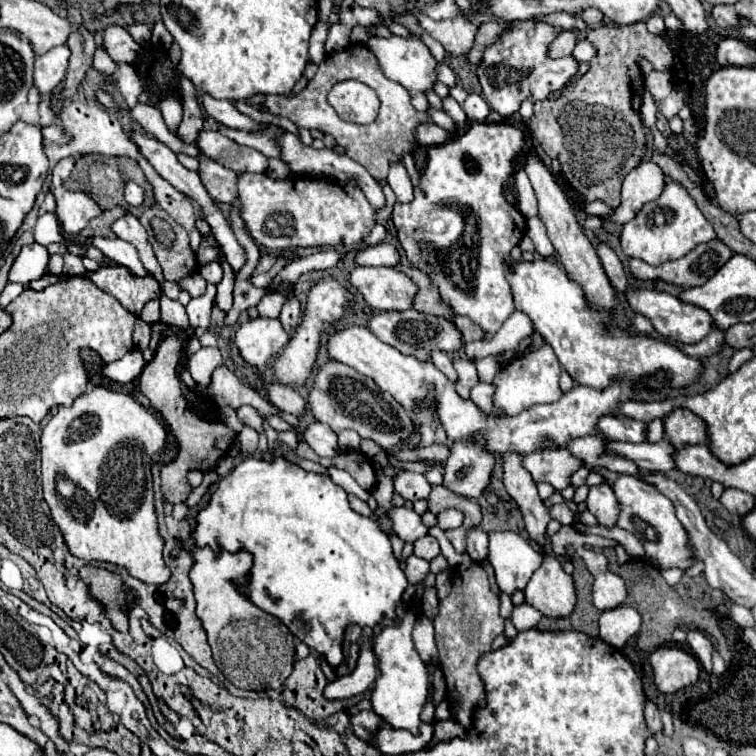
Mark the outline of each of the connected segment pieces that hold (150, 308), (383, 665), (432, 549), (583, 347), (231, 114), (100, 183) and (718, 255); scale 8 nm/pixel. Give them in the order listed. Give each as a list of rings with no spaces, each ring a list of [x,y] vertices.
[[[157,299],[147,301],[139,317],[141,317],[143,321],[147,321],[147,323],[155,323],[155,321],[159,321],[159,317],[161,317],[161,311],[159,311],[159,301],[157,301]]]
[[[409,609],[399,627],[385,627],[381,635],[373,637],[373,653],[377,657],[379,677],[371,687],[373,711],[393,729],[405,729],[411,735],[419,735],[419,713],[429,697],[429,671],[413,649],[411,631],[415,623],[415,613]]]
[[[425,535],[425,537],[417,539],[415,541],[415,555],[425,559],[425,561],[431,561],[433,557],[437,557],[439,555],[439,543],[437,543],[437,539],[431,537],[431,535]]]
[[[547,259],[535,261],[513,261],[507,269],[507,281],[513,291],[515,309],[523,311],[537,333],[553,347],[559,363],[579,385],[593,389],[603,389],[611,377],[619,379],[641,379],[653,375],[655,371],[671,371],[671,387],[683,387],[699,379],[701,363],[693,357],[687,357],[677,347],[665,341],[651,337],[635,337],[621,329],[615,329],[613,335],[607,335],[605,321],[611,323],[607,313],[597,313],[587,307],[581,287],[567,277],[567,273]]]
[[[203,93],[201,97],[203,97],[203,107],[205,107],[207,115],[213,117],[215,121],[223,123],[225,127],[243,129],[243,131],[253,131],[253,129],[263,127],[263,125],[251,121],[247,115],[239,113],[231,101],[221,101],[221,99],[215,99],[215,97],[207,95],[207,93]]]
[[[83,155],[75,161],[73,173],[67,179],[65,187],[69,191],[85,191],[87,195],[91,195],[91,199],[101,207],[101,209],[111,209],[113,205],[123,205],[125,207],[125,199],[123,199],[123,187],[125,187],[125,179],[135,179],[141,183],[141,187],[145,189],[145,207],[151,207],[153,201],[153,191],[151,185],[143,179],[141,169],[137,167],[135,159],[129,157],[105,157],[105,155]]]
[[[711,241],[695,247],[685,257],[667,261],[663,265],[647,265],[641,259],[629,259],[629,269],[635,279],[643,281],[667,281],[671,285],[691,289],[701,287],[707,283],[709,277],[713,277],[731,257],[731,249],[723,241]]]

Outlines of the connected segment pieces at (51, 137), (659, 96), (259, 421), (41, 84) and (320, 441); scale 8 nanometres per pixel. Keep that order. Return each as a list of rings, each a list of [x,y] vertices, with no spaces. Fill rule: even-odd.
[[[49,125],[49,127],[41,127],[41,135],[45,141],[59,141],[59,143],[65,143],[67,137],[63,135],[63,131],[59,131],[57,125]]]
[[[651,71],[651,73],[645,77],[645,83],[647,83],[649,91],[653,93],[655,101],[663,101],[663,99],[673,91],[671,75],[669,75],[669,73],[663,73],[663,71]]]
[[[251,405],[239,407],[237,415],[239,415],[239,419],[241,419],[247,427],[255,429],[257,433],[265,433],[265,427],[263,427],[263,415],[261,415],[257,409],[253,409]]]
[[[59,45],[53,47],[51,51],[43,53],[35,61],[35,75],[33,83],[39,89],[41,97],[47,97],[55,91],[59,83],[63,83],[65,73],[67,73],[67,61],[69,61],[69,47]]]
[[[313,421],[311,425],[307,425],[301,437],[321,457],[331,457],[331,455],[339,453],[335,431],[331,431],[331,427],[327,427],[319,421]]]

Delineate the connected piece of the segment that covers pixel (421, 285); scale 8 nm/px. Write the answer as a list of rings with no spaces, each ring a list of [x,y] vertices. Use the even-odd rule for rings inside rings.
[[[401,259],[399,265],[395,265],[393,269],[405,273],[405,275],[417,285],[417,293],[415,293],[415,297],[413,297],[413,309],[415,309],[415,311],[427,313],[427,315],[453,317],[453,311],[451,311],[449,307],[443,307],[443,305],[439,303],[439,295],[437,295],[435,287],[431,287],[429,279],[427,279],[421,271],[415,271],[415,267],[407,265],[405,259]]]

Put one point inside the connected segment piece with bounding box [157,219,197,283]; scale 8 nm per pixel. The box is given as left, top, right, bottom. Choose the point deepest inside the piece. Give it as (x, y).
(179, 262)

